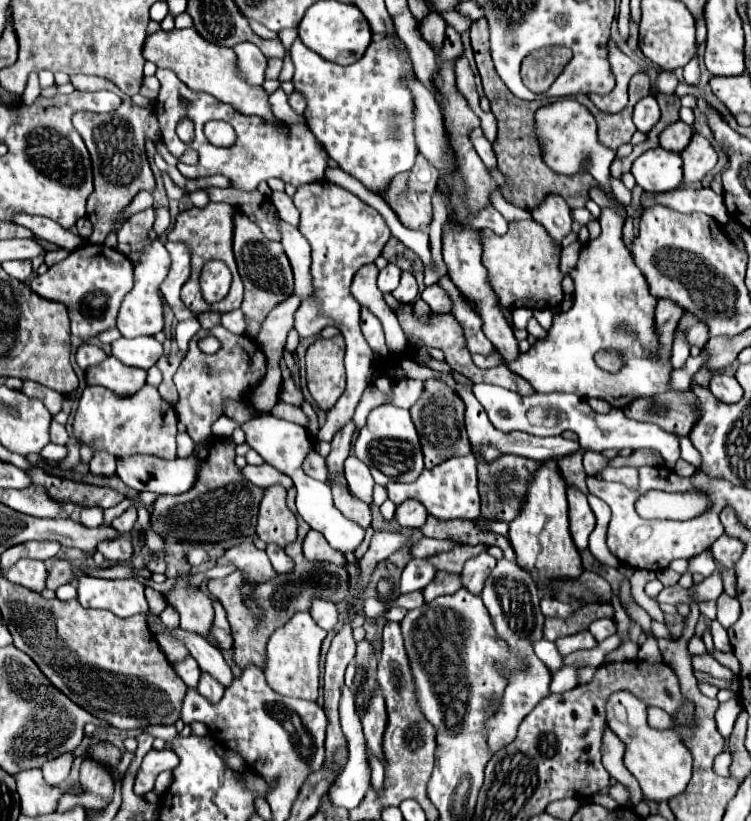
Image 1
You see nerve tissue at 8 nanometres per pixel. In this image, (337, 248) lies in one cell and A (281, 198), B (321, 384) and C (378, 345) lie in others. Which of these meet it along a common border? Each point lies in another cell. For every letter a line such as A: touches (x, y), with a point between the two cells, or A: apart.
A: touches (297, 209)
B: touches (344, 372)
C: touches (363, 335)

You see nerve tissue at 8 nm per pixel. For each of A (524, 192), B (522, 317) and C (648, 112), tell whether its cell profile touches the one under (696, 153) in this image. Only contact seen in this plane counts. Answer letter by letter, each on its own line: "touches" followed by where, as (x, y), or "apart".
A: apart
B: apart
C: apart

